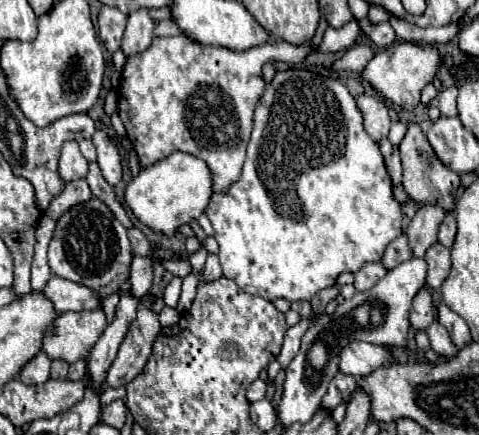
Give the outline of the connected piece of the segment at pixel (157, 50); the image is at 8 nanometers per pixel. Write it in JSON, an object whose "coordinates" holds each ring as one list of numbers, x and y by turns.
{"coordinates":[[187,36,155,38,155,44,151,44,147,52,127,58,119,84,119,116,141,166,147,168,167,158,175,150,187,152,191,156,199,156,207,164,207,168,211,168,213,192,227,192,227,188,239,178,239,172,243,168,245,148,249,144,253,128,253,110,265,90,261,66,269,60,287,60,289,64,297,64,309,52,309,46,293,46,285,40,255,46,247,52,233,52,227,48,191,42]]}

